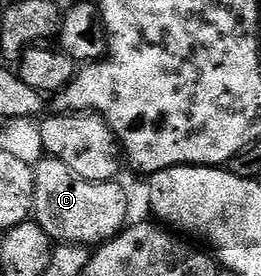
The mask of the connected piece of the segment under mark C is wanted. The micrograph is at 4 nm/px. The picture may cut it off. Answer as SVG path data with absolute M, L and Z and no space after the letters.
M40 157L40 162L34 163L35 191L33 192L33 221L38 224L51 237L52 243L62 244L69 242L78 246L98 248L105 242L110 242L118 234L123 233L128 225L127 219L127 194L119 187L118 181L98 182L97 180L85 180L85 176L77 176L69 164L65 164L56 158Z

